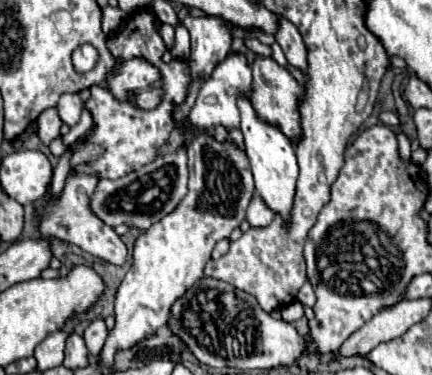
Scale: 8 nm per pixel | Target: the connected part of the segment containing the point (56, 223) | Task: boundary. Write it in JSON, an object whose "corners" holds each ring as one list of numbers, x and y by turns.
{"corners":[[70,170,66,176,66,184,64,184,62,194,60,196,52,196,52,192,46,194,44,206,36,212,36,218,38,218,36,226,42,236,52,236,52,238,76,244,84,252,90,252,96,258,104,258,106,262,120,266,120,264,124,264,126,254,128,254,124,242,114,232,114,228,106,226,90,208,90,198,96,190,98,180,100,178,96,174,82,174,78,170]]}

